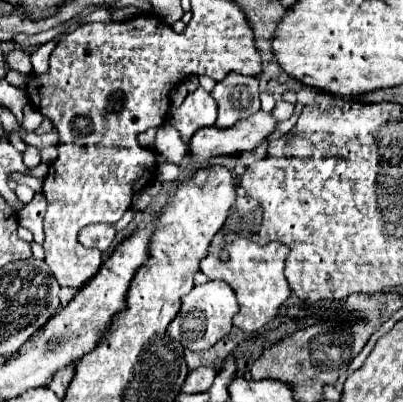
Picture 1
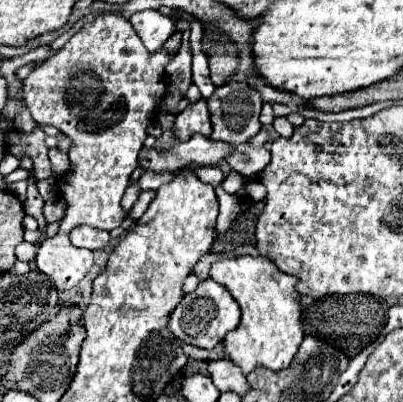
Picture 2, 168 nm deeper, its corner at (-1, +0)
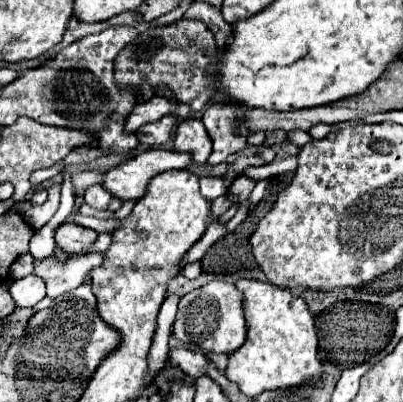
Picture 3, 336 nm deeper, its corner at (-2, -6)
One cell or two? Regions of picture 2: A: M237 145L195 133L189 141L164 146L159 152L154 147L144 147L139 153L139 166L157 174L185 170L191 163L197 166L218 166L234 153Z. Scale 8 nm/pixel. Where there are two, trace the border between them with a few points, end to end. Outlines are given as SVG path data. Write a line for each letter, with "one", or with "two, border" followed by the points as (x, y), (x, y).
A: one

